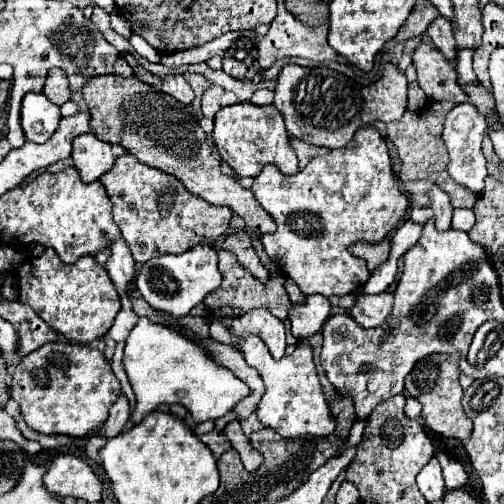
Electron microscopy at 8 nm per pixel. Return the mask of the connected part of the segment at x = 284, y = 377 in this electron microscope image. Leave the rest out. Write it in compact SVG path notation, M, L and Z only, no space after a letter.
M246 336L242 340L240 352L244 354L246 362L258 370L266 386L266 392L256 410L258 420L264 426L276 430L284 438L296 438L304 434L328 436L334 432L334 416L322 394L322 386L314 366L314 348L308 344L306 338L300 338L296 350L290 356L282 356L280 360L274 360L266 344L256 336Z

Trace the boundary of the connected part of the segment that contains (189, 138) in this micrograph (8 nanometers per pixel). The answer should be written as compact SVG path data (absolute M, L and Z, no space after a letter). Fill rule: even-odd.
M94 76L84 84L82 92L90 110L90 128L100 140L120 144L136 160L176 176L192 194L210 204L230 206L234 214L246 220L246 226L254 234L276 232L276 222L264 212L264 208L260 208L260 204L256 204L252 192L242 188L236 178L220 172L220 162L210 154L212 148L206 140L206 132L184 104L136 76Z

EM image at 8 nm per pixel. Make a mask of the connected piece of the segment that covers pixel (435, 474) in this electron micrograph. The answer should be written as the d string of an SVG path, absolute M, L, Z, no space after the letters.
M432 458L416 476L418 480L418 488L424 494L424 498L428 502L436 502L444 496L444 478L442 478L442 470L436 458Z

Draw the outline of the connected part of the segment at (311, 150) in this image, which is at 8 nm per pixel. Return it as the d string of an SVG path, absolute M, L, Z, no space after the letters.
M292 138L290 144L292 144L292 148L294 148L294 152L296 152L298 160L300 160L300 168L304 168L310 158L328 152L326 148L316 148L316 146L310 146L308 142L302 142L302 140L296 140L296 138Z

